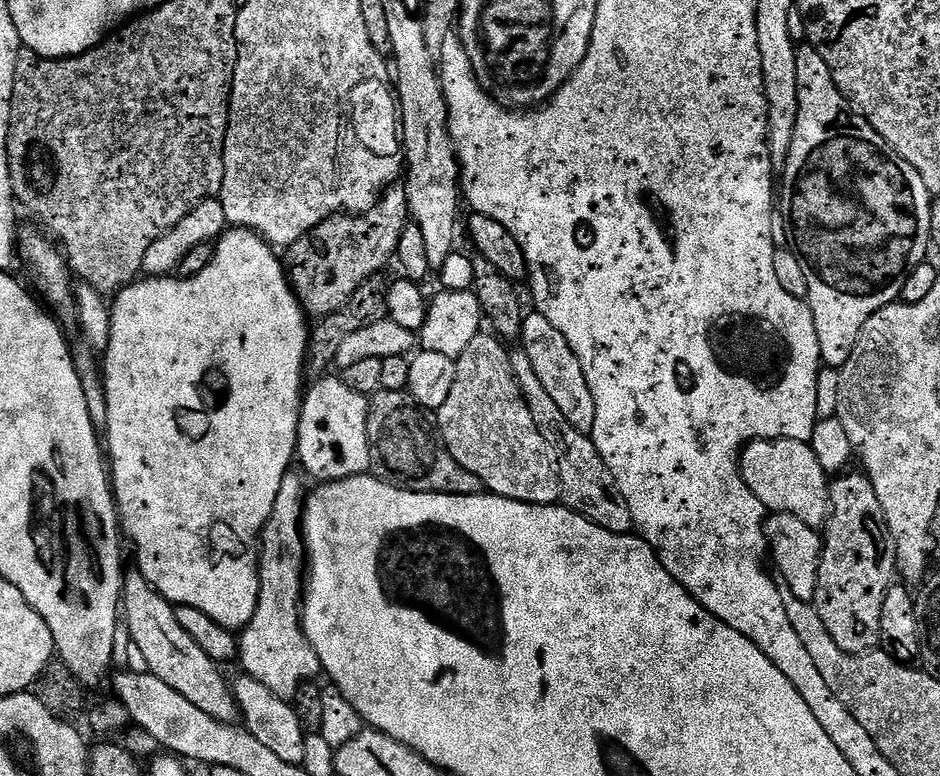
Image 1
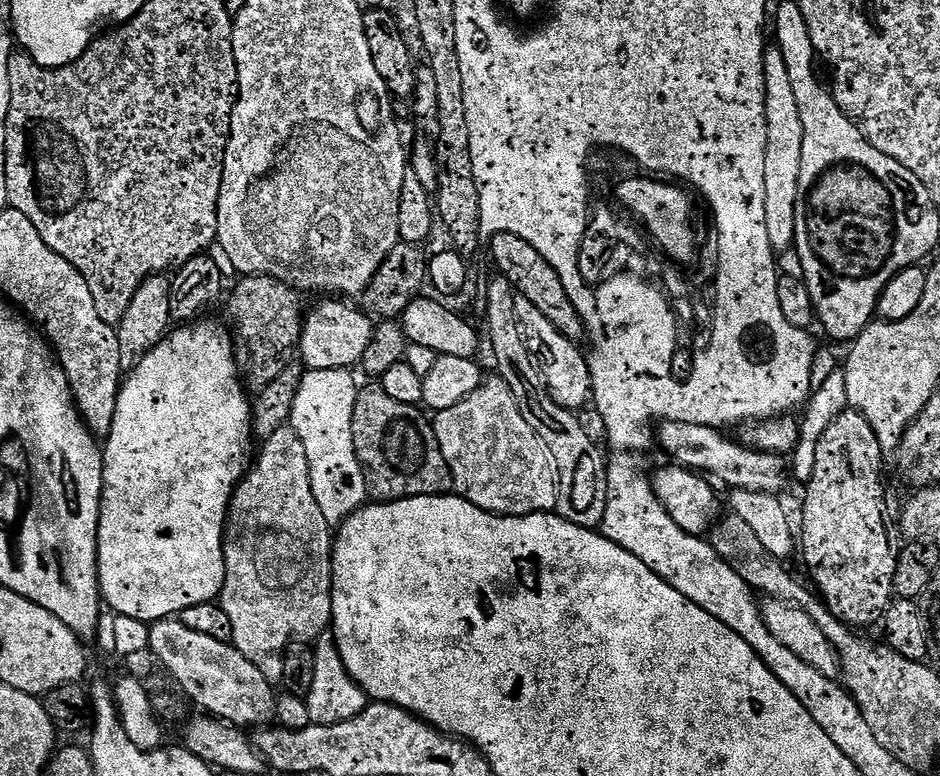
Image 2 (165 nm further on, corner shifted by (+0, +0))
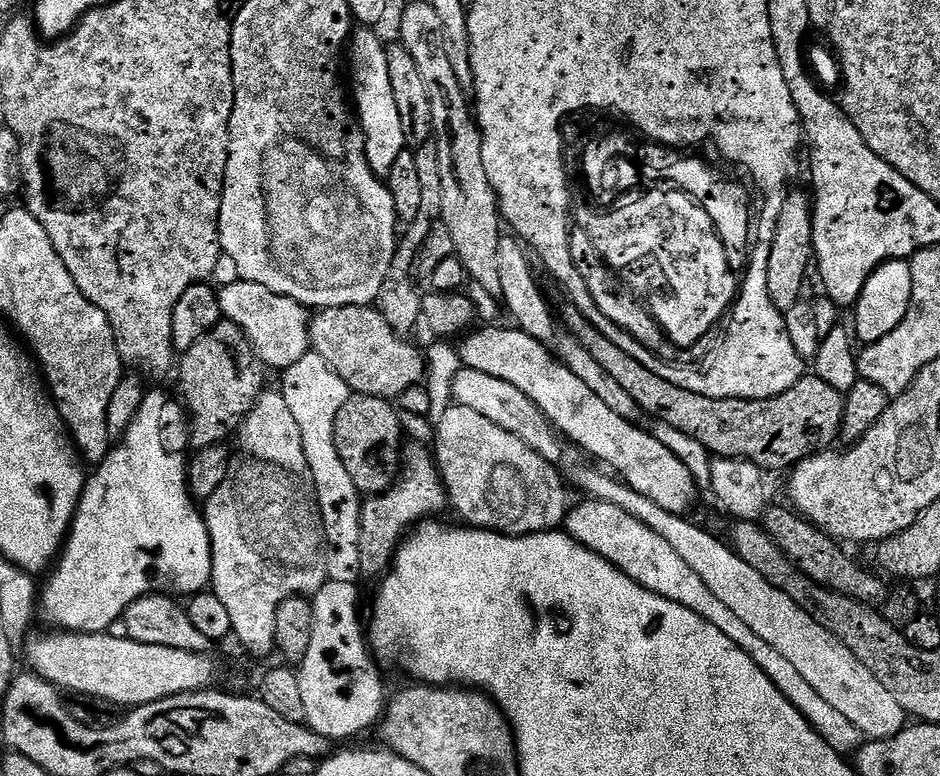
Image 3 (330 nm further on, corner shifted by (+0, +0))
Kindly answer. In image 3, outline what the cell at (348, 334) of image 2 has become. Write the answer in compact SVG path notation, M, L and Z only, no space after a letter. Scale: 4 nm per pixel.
M242 279L223 285L219 293L223 319L234 321L242 329L265 369L289 368L309 352L312 342L308 333L310 312L294 298L279 296L274 290L266 290L266 286Z

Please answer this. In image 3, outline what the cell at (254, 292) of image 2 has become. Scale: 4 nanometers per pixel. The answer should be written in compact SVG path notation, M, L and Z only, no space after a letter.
M221 319L205 336L198 338L198 342L194 342L194 346L190 346L190 350L186 350L179 357L178 372L179 368L180 392L184 395L185 404L183 407L190 417L190 424L192 420L190 444L196 450L223 445L227 436L231 437L239 429L241 422L248 417L250 410L258 402L260 393L266 388L264 364L256 357L256 351L252 349L246 334L232 320Z

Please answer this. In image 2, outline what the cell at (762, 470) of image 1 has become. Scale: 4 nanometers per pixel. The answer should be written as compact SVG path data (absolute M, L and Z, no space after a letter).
M666 420L659 425L658 444L660 440L665 454L672 459L669 461L691 468L693 472L707 474L709 477L717 476L722 483L729 484L729 489L783 493L784 483L789 483L790 480L790 468L785 457L777 456L775 452L759 452L747 448L733 437L732 441L730 437L724 435L728 434L719 428Z

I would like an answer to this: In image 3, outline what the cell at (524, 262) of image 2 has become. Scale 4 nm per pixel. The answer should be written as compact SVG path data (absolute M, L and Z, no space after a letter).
M565 303L564 308L564 322L562 318L562 324L564 324L567 331L578 342L582 342L582 346L586 346L586 350L590 350L590 354L594 354L594 358L598 358L600 363L610 375L613 376L618 383L622 385L622 390L626 390L626 394L630 394L630 398L634 398L634 402L640 407L641 413L646 417L653 416L656 420L661 420L668 428L673 428L676 432L681 432L688 440L693 440L700 448L705 448L708 452L713 452L713 457L721 460L749 460L754 466L758 466L765 473L771 474L771 472L780 472L785 470L791 470L796 465L801 464L802 461L808 456L815 456L817 452L823 452L831 449L835 440L838 440L840 436L840 427L842 426L842 418L844 417L844 398L845 393L834 390L834 386L830 386L829 383L824 382L822 378L818 378L813 374L805 374L801 376L793 388L786 390L782 394L778 394L774 398L762 398L761 400L743 400L742 398L706 398L706 394L694 394L694 390L682 390L682 386L678 386L674 382L666 382L666 378L658 378L658 374L654 374L654 370L646 370L646 366L642 366L642 362L638 362L638 358L630 358L630 354L626 354L626 350L622 350L622 346L614 346L614 342L610 342L610 338L606 338L606 334L602 334L597 328L589 322L586 317L579 312L572 303Z

